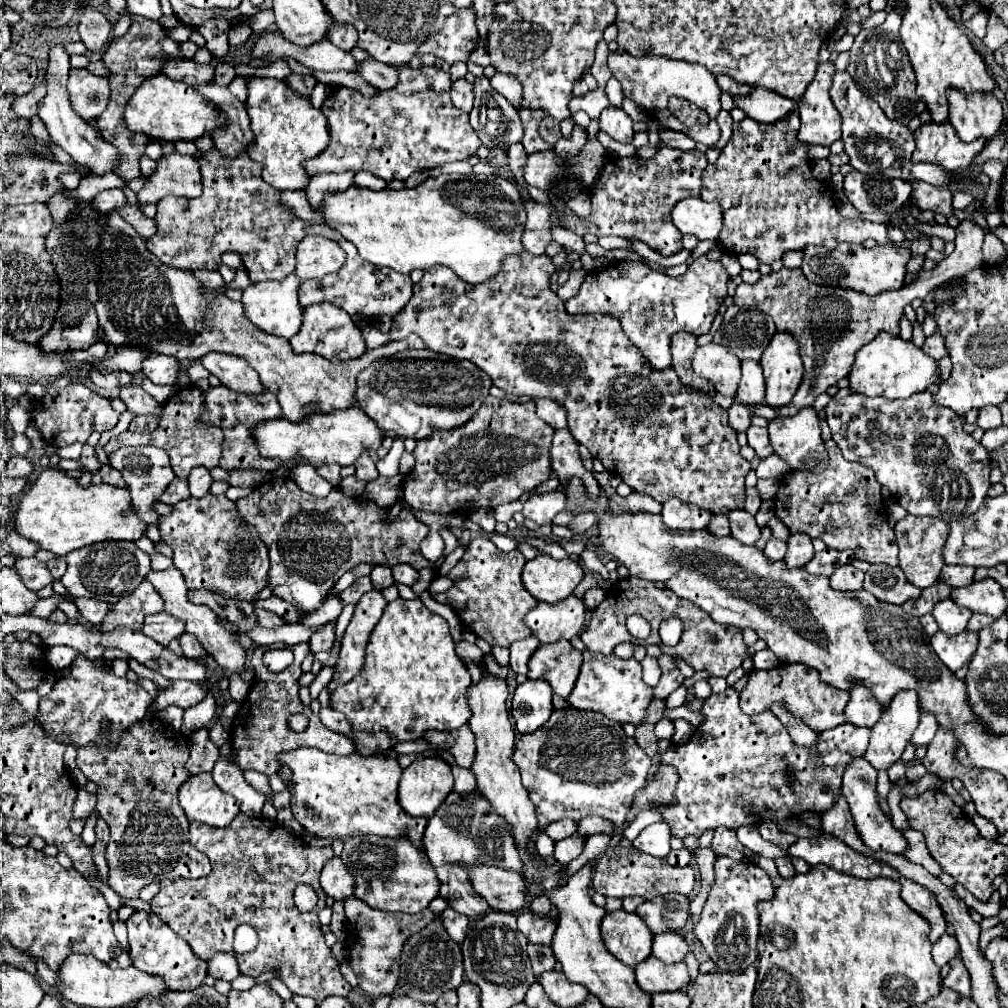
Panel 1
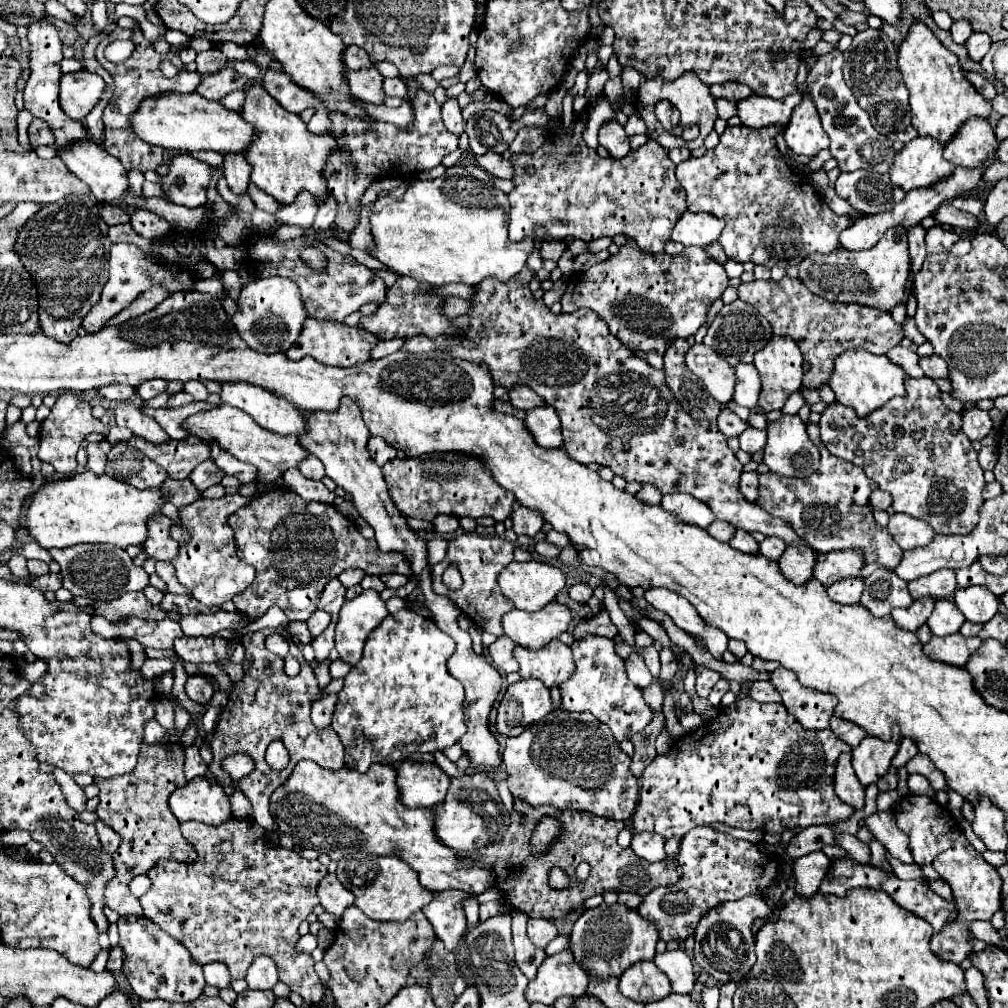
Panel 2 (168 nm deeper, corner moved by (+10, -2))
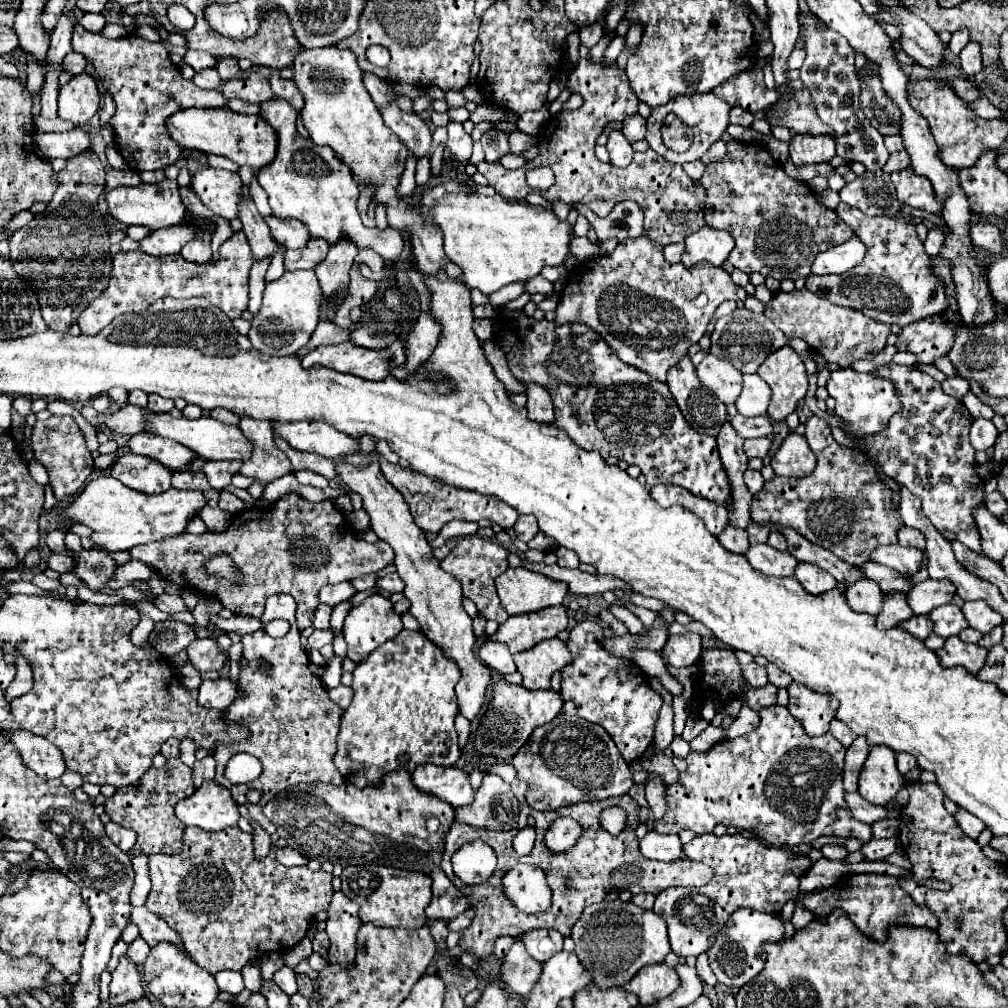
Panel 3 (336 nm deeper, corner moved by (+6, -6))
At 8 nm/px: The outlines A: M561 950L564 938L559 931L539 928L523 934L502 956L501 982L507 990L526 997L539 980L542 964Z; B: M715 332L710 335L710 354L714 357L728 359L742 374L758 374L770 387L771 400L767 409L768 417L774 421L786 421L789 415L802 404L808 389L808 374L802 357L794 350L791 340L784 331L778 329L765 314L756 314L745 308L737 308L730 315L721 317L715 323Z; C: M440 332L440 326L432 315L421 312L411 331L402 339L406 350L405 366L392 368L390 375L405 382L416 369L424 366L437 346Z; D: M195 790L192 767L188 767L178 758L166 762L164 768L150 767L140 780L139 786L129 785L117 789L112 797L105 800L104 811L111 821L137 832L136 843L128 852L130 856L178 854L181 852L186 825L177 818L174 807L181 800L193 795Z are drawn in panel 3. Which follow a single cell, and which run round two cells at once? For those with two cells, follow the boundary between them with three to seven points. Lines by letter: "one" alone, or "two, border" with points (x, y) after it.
A: two, border (519, 940), (526, 952), (541, 964)
B: two, border (790, 344), (780, 346), (774, 350), (758, 366), (757, 373)
C: one
D: one

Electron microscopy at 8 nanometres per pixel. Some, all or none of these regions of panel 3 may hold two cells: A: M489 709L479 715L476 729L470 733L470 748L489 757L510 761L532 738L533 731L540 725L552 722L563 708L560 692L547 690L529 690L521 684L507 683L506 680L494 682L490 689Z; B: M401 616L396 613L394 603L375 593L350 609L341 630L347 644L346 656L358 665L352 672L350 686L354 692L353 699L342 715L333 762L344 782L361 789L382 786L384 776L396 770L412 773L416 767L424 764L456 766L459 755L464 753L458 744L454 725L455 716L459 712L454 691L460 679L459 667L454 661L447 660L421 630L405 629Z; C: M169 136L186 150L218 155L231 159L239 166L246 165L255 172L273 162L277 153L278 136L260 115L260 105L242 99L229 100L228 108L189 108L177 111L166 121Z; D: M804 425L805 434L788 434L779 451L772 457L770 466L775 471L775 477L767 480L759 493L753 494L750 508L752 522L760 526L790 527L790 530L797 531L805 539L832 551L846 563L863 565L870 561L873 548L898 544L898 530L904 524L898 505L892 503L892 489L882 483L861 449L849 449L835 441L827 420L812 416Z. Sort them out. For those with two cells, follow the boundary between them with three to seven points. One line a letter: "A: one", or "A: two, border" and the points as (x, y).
A: one
B: two, border (404, 628), (393, 638), (383, 642), (358, 664)
C: two, border (227, 108), (242, 114), (259, 114)
D: two, border (804, 435), (808, 446), (816, 457), (814, 469), (805, 476), (775, 476)

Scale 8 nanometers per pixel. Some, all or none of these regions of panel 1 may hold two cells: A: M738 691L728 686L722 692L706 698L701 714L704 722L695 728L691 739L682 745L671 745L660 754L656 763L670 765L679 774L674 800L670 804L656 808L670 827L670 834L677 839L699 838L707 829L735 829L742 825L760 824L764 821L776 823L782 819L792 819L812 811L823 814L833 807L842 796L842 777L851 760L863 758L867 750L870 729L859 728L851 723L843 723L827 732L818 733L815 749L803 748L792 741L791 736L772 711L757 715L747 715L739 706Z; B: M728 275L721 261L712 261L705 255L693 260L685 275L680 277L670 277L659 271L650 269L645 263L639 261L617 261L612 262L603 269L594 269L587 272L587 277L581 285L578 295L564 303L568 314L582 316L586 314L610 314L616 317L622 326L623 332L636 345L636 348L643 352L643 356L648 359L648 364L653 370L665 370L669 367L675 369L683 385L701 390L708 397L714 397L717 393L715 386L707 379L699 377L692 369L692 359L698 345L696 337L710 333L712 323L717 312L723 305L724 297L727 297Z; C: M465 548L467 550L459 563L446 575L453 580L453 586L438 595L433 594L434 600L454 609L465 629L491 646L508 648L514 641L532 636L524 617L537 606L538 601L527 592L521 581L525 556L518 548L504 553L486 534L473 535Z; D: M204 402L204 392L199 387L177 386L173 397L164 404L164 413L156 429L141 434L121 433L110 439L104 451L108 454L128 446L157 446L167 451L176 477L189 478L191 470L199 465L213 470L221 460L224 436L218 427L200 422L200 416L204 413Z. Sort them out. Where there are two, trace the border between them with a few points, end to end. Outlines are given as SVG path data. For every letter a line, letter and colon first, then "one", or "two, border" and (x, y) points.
A: one
B: two, border (696, 336), (688, 331), (679, 331), (670, 338), (672, 366)
C: one
D: one

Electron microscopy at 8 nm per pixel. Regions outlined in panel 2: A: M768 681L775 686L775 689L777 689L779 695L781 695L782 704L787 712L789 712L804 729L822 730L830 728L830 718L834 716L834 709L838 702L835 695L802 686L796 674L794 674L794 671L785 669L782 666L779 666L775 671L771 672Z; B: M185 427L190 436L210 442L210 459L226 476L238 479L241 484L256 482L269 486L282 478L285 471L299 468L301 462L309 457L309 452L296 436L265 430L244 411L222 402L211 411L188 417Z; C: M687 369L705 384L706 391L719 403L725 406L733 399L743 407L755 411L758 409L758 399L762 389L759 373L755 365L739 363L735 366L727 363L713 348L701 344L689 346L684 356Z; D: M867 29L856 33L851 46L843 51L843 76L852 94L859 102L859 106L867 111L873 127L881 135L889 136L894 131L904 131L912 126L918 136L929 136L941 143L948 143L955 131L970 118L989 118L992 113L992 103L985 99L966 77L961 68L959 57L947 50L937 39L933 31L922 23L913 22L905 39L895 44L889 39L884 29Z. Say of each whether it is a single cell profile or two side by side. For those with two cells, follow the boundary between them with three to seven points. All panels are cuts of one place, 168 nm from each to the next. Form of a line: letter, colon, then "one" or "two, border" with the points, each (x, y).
A: one
B: two, border (210, 442), (216, 440), (231, 454), (252, 465), (257, 472), (256, 481)
C: two, border (734, 366), (735, 383), (733, 385), (732, 398)
D: two, border (897, 45), (897, 68), (908, 93), (907, 101), (910, 107), (912, 125)

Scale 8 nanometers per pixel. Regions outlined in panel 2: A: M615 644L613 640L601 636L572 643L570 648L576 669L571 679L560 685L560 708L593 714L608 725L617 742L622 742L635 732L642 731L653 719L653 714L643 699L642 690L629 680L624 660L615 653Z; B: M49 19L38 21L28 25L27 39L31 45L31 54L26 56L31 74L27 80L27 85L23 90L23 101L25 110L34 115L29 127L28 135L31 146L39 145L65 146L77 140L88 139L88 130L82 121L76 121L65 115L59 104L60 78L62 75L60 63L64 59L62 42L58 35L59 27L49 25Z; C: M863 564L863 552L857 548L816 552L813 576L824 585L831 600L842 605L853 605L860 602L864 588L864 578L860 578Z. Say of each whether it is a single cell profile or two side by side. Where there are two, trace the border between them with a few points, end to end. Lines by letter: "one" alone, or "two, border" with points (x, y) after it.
A: one
B: two, border (34, 117), (41, 118), (48, 125), (52, 131), (55, 144)
C: two, border (859, 577), (847, 576), (840, 578), (825, 587)

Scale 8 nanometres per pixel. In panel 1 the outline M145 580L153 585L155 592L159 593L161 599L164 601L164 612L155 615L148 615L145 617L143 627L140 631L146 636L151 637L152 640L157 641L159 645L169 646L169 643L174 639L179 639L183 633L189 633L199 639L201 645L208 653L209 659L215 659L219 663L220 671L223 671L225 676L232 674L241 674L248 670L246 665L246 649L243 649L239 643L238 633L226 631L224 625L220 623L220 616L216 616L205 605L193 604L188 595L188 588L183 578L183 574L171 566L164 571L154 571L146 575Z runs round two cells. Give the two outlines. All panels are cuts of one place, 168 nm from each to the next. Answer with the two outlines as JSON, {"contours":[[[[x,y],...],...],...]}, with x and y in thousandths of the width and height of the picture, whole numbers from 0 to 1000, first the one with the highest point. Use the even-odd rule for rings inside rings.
{"contours":[[[[170,562],[163,566],[151,565],[145,570],[144,575],[152,580],[154,587],[158,588],[160,594],[162,594],[163,608],[174,612],[174,615],[183,617],[185,627],[197,634],[199,640],[201,640],[205,646],[207,654],[209,654],[209,656],[213,654],[213,656],[217,658],[215,664],[221,666],[223,671],[228,671],[232,668],[239,669],[247,664],[243,656],[244,644],[241,644],[239,638],[237,638],[236,628],[224,626],[222,620],[218,618],[218,611],[214,611],[214,609],[203,600],[191,599],[188,593],[186,593],[186,579],[178,564]]],[[[161,607],[145,611],[139,626],[158,640],[168,641],[170,636],[185,628],[185,621],[182,616],[174,615],[174,612]]]]}

